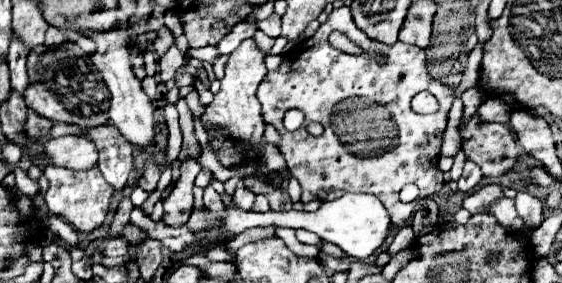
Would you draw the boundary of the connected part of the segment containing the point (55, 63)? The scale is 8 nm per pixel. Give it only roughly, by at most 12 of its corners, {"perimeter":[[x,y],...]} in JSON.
{"perimeter":[[73,43],[31,53],[29,109],[109,123],[103,75]]}

